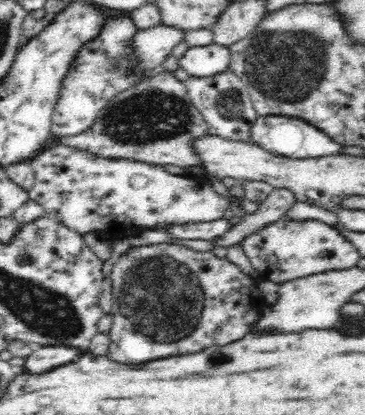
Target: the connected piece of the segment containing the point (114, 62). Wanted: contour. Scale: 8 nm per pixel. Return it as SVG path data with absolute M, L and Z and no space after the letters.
M121 16L121 18L107 20L107 24L103 26L99 36L84 44L84 47L75 57L74 63L71 65L65 80L63 80L59 100L52 114L52 133L55 138L57 138L57 136L75 136L76 134L85 132L88 128L93 126L95 119L98 118L98 114L102 111L102 108L110 102L113 96L142 82L142 80L136 80L135 75L131 73L131 63L129 63L130 56L127 56L127 54L131 52L131 47L129 47L131 46L131 42L133 42L131 38L135 36L135 32L137 31L138 28L135 27L135 24L130 20L129 16L127 16L127 18Z

